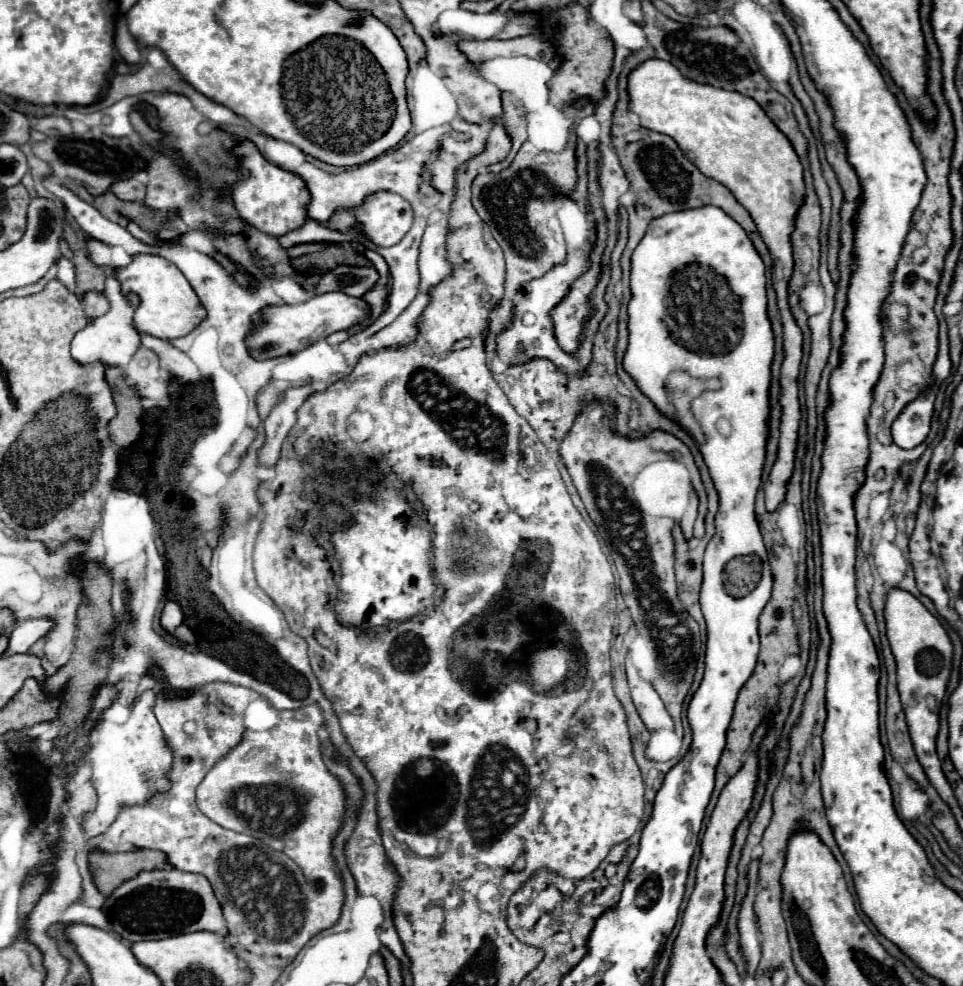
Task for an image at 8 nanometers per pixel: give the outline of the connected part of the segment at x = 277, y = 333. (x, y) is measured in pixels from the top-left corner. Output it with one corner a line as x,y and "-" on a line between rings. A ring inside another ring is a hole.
326,292
312,296
302,304
282,304
282,306
264,306
258,314
252,316
252,332
246,336
246,348
252,358
268,360
286,354
296,354
310,344
324,340
336,330
348,330
352,324
366,320
370,306
362,298
348,298
340,292

